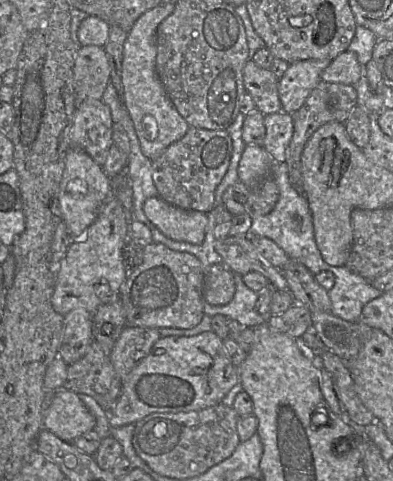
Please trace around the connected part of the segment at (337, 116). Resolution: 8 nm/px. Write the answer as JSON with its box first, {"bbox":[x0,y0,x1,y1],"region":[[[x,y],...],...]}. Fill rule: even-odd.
{"bbox":[285,81,357,194],"region":[[[321,81],[316,88],[311,91],[302,107],[294,113],[289,113],[293,117],[294,132],[287,149],[285,163],[288,168],[289,181],[299,194],[303,194],[301,157],[306,143],[321,126],[330,122],[345,123],[356,106],[357,92],[354,86]]]}

